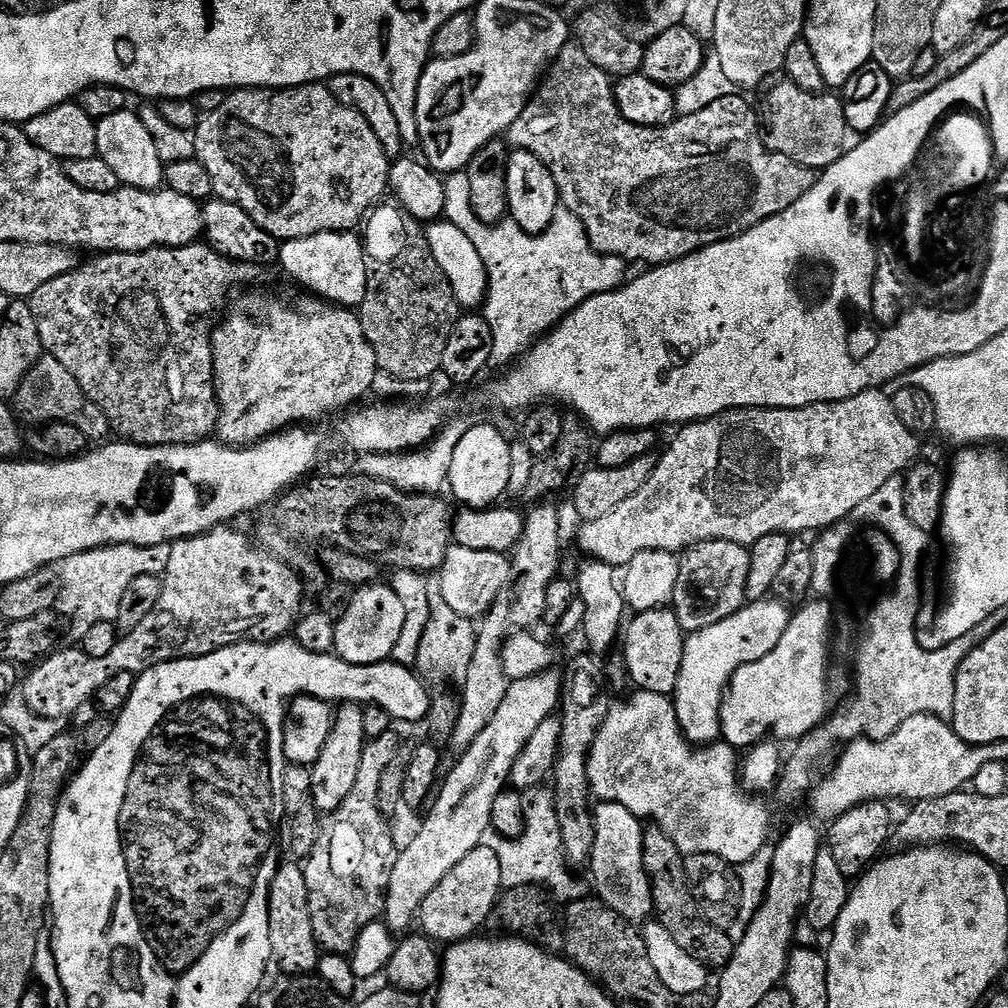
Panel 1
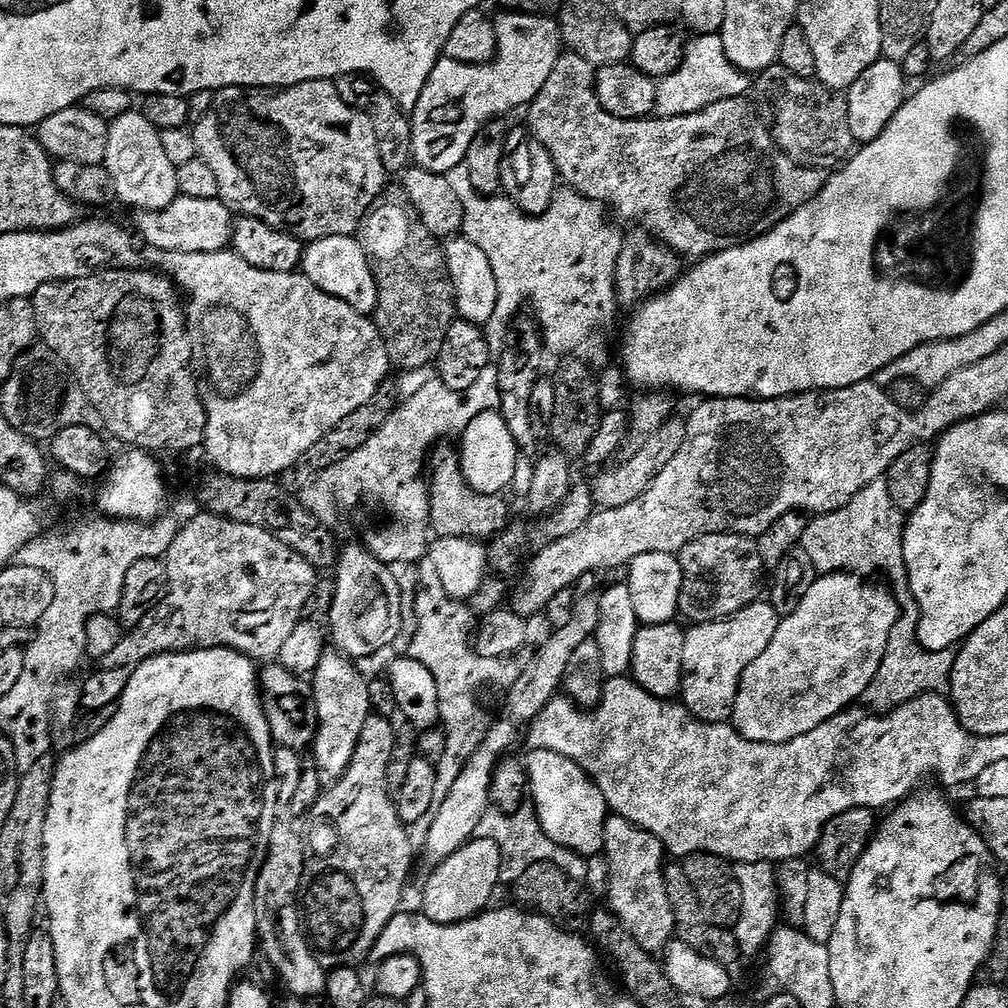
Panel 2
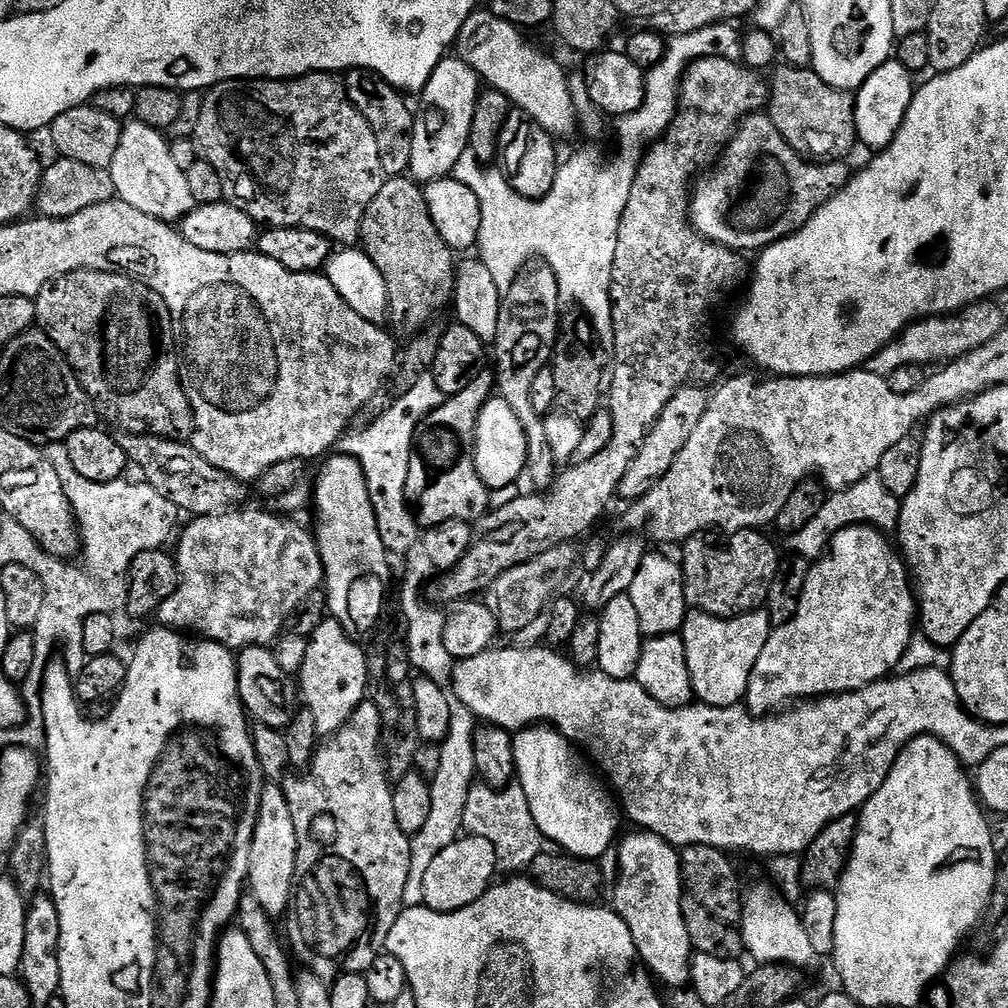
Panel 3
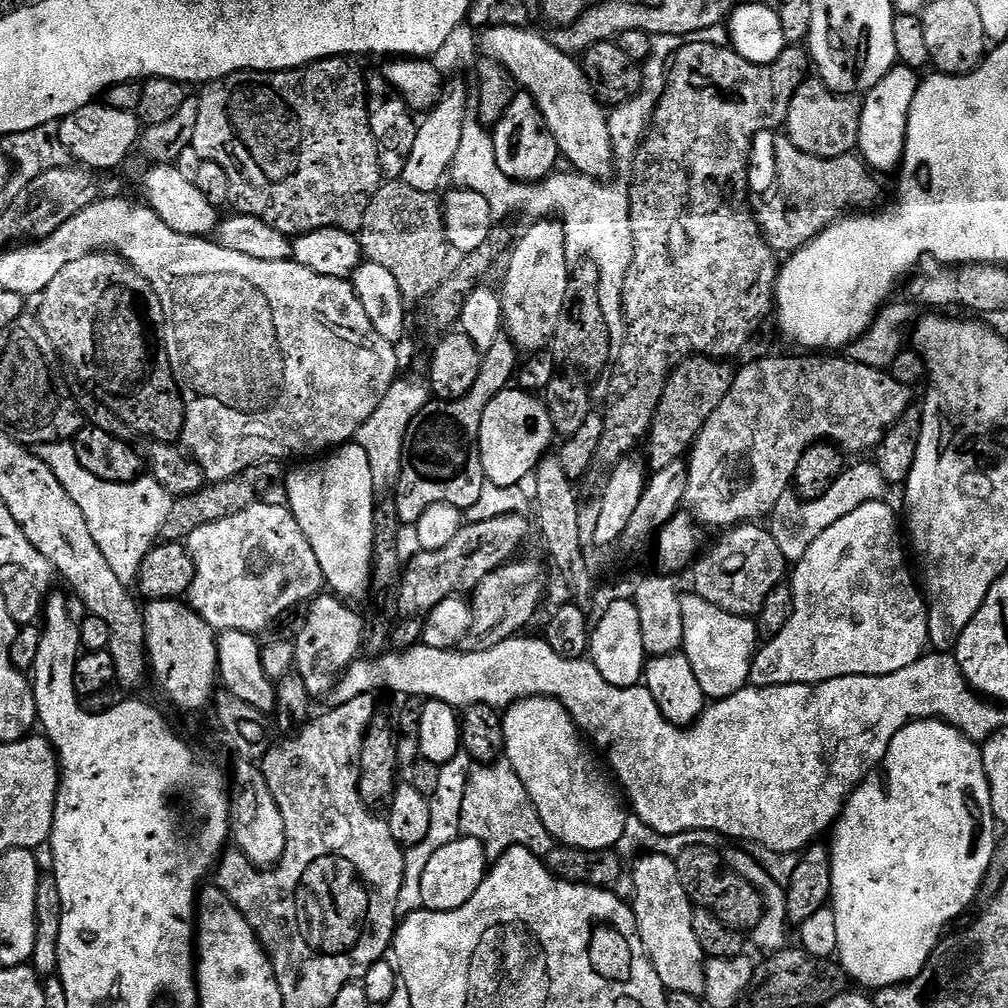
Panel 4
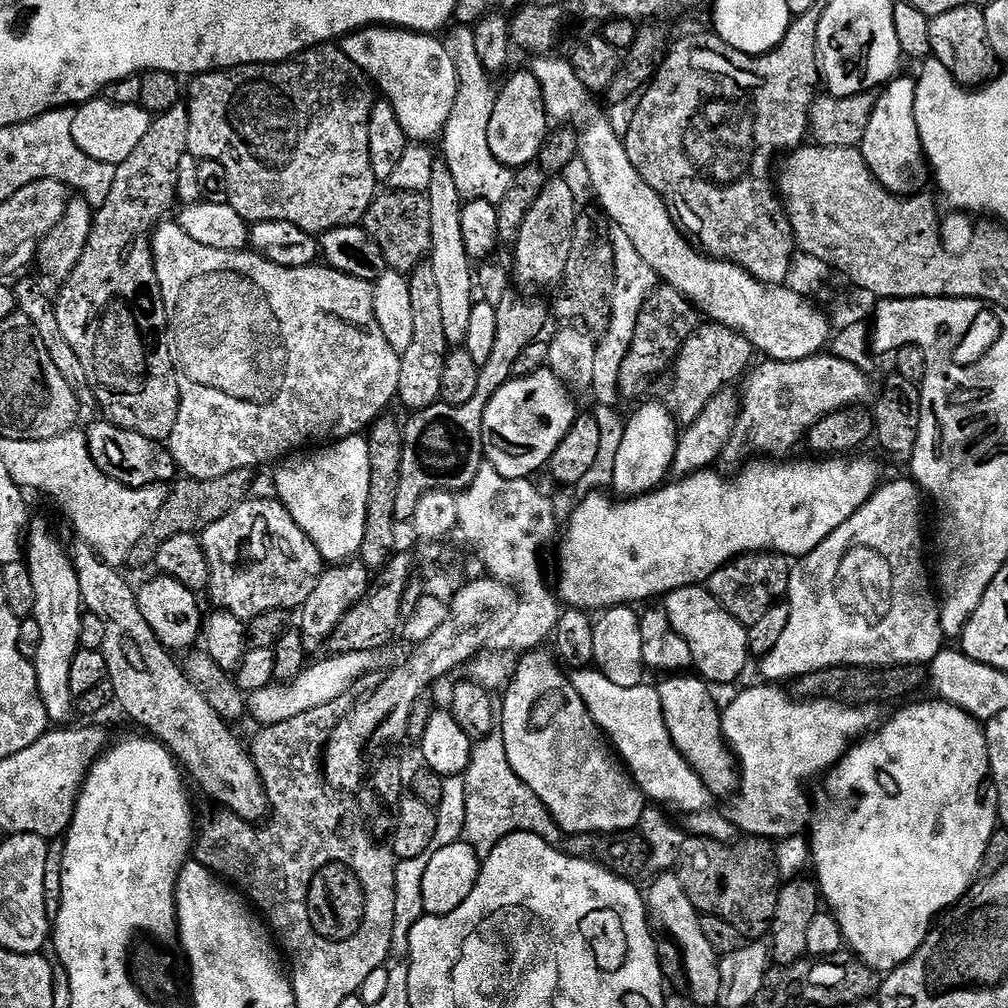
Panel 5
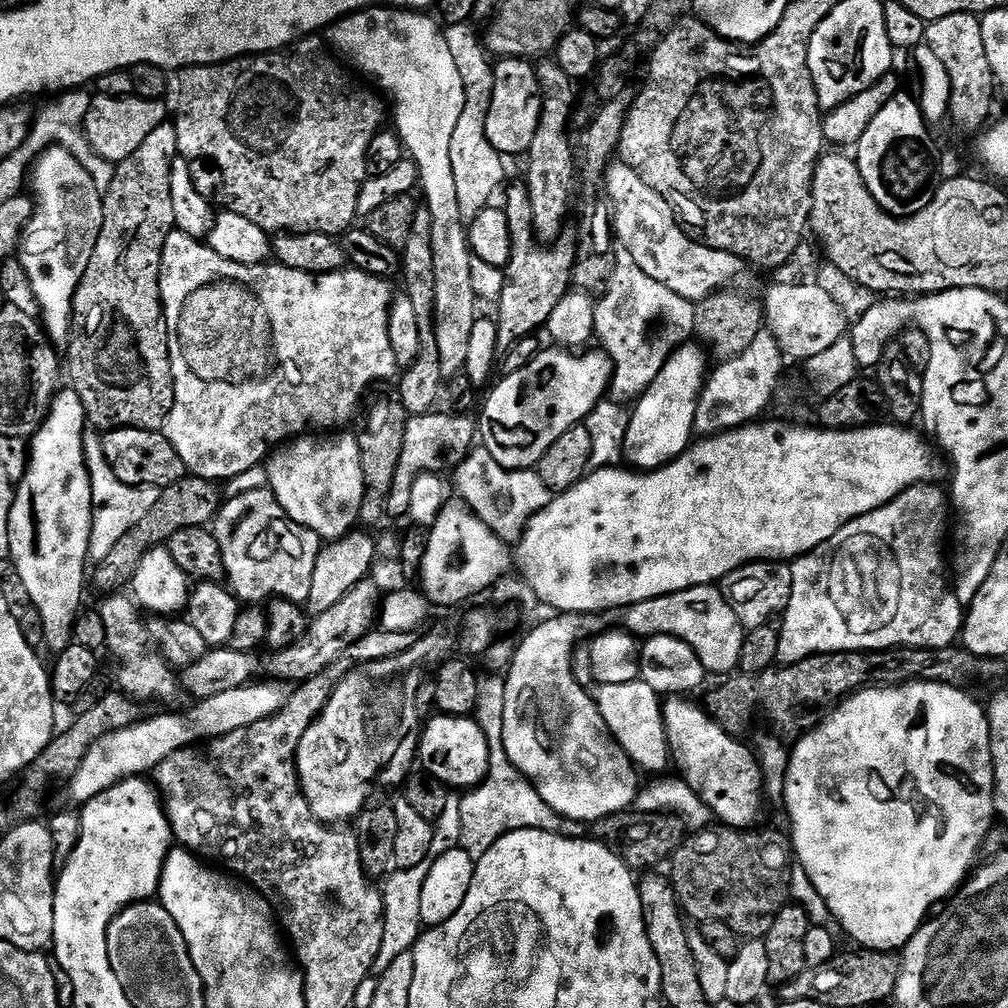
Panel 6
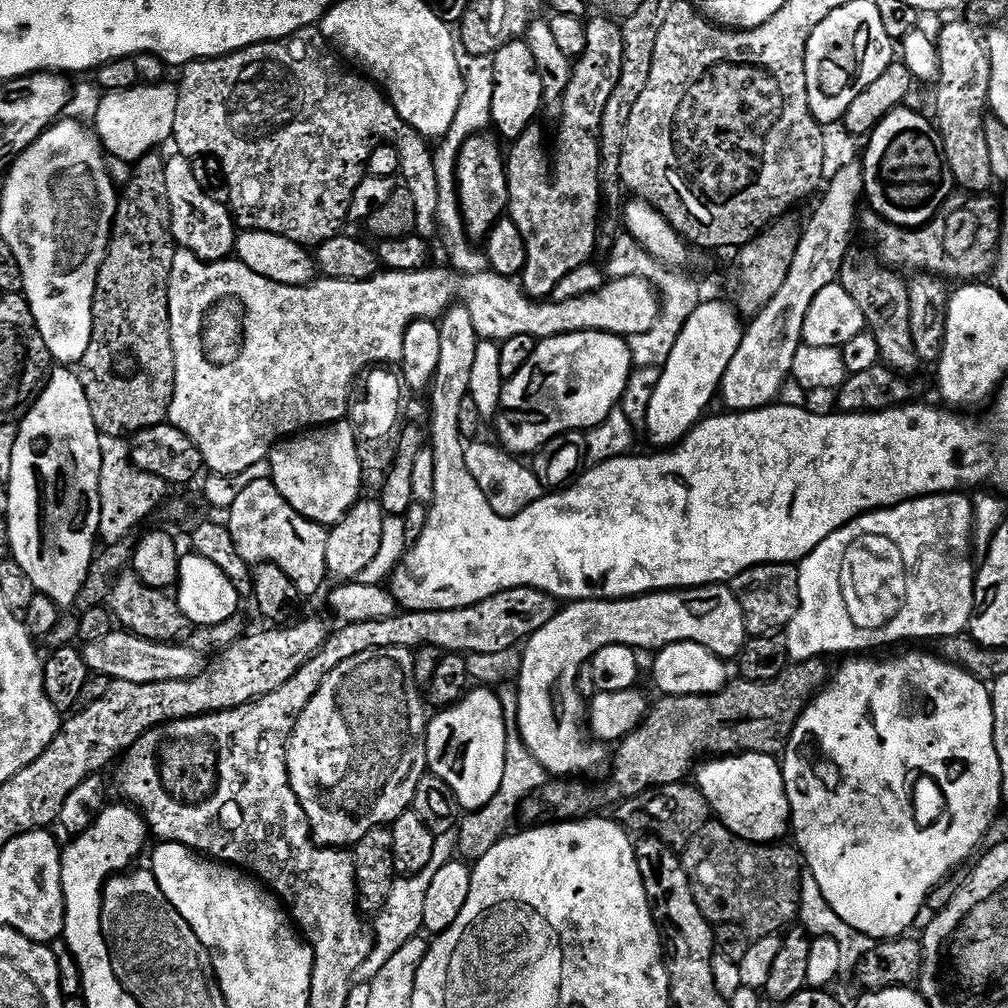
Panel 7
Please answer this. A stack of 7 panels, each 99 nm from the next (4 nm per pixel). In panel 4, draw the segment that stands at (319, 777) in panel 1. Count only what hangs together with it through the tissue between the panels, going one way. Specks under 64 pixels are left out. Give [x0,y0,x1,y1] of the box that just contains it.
[294,594,364,698]

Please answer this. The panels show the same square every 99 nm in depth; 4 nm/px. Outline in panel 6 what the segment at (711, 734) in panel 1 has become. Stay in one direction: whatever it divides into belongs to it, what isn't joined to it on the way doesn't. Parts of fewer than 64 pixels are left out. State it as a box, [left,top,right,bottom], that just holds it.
[623,584,746,673]

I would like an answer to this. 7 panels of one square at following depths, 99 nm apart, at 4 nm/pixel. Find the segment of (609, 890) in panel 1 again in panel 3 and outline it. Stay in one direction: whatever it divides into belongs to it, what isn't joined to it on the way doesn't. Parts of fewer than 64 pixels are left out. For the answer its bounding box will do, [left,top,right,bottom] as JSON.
[610,830,694,989]

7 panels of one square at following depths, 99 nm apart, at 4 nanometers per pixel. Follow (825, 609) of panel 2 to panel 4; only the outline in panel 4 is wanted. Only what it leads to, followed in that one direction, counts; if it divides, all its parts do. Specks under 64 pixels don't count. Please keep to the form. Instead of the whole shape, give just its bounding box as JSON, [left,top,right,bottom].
[751,500,928,688]

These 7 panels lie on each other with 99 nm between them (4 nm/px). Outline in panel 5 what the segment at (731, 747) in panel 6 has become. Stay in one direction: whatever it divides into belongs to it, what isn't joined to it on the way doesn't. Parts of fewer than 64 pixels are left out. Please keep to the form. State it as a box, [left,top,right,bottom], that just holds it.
[658,674,742,796]

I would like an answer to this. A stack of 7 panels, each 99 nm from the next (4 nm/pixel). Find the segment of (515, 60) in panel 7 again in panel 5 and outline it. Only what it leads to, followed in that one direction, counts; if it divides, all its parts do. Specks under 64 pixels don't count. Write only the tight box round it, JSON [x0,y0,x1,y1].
[489,70,550,170]

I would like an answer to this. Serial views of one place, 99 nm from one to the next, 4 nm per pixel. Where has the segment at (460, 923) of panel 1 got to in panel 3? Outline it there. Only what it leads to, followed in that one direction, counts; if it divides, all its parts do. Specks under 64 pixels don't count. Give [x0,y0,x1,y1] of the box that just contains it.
[422,835,498,912]

